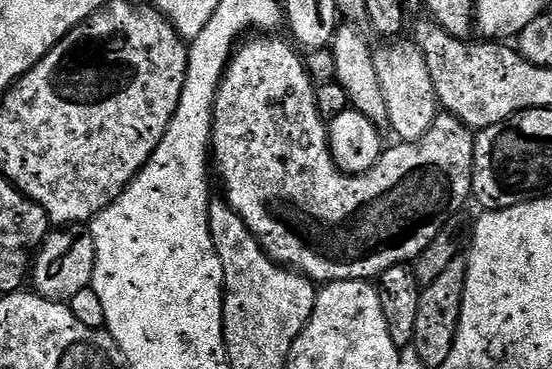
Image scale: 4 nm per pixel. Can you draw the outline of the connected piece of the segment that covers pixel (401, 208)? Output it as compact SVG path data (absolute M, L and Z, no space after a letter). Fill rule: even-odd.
M244 40L232 52L227 68L223 70L223 82L215 96L215 110L213 111L213 127L211 128L211 147L213 154L213 169L219 172L223 180L225 200L231 210L242 218L249 227L249 231L261 243L261 247L280 265L286 265L305 277L310 277L316 283L330 283L333 281L371 281L378 278L380 273L389 267L414 262L415 258L429 247L429 243L444 225L452 220L451 212L462 207L472 196L471 176L473 175L473 151L475 150L476 134L467 125L462 125L456 117L440 115L435 122L416 141L395 143L395 146L384 148L379 162L369 171L364 173L343 173L331 154L331 138L329 125L322 115L318 113L315 102L316 86L311 85L313 80L308 66L295 54L296 46L287 41L247 41Z

